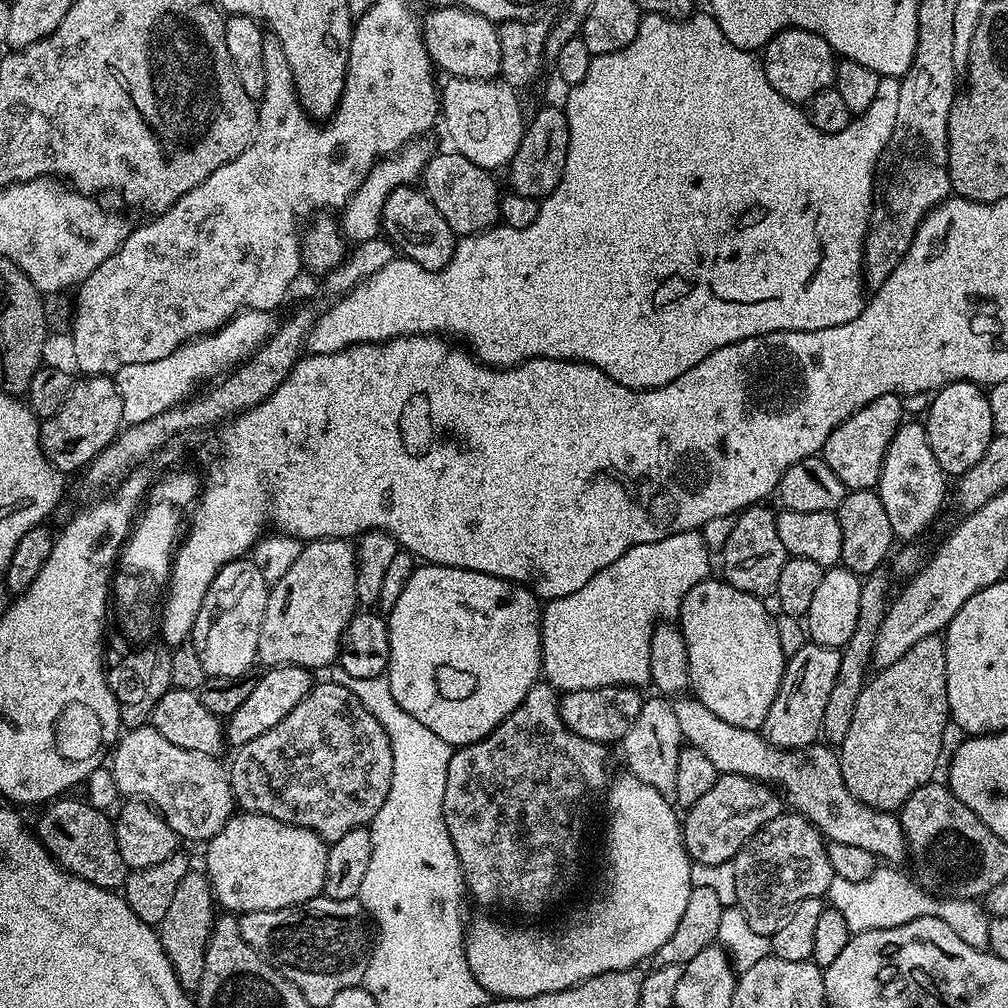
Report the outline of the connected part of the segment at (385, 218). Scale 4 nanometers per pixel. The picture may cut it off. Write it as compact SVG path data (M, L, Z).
M419 187L395 188L382 206L380 222L383 235L391 240L399 251L401 248L411 263L431 272L437 272L447 266L456 249L456 233L446 222L446 218L438 214L434 202L430 202L430 198L425 196Z

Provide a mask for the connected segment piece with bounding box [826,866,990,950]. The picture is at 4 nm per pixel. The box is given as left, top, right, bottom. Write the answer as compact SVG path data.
M880 866L866 882L846 882L846 878L832 877L826 893L827 903L842 918L846 918L849 933L886 930L907 924L915 924L918 918L938 918L949 932L958 934L962 942L971 948L987 949L990 942L990 917L988 909L979 899L966 900L956 896L941 896L921 888L911 875L895 872L895 867Z

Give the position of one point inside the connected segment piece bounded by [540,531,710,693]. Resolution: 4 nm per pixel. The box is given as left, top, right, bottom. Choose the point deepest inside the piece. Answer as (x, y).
(599, 636)

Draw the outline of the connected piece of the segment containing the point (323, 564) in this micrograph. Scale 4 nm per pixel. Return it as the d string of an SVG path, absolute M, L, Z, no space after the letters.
M309 540L303 545L298 554L298 558L294 558L294 566L290 566L290 570L286 570L286 574L282 574L282 578L278 578L278 582L271 585L268 589L268 601L266 602L266 614L262 618L262 630L258 630L258 650L256 651L256 659L262 665L268 668L280 668L284 664L293 664L299 668L309 670L317 670L316 668L327 669L329 666L337 663L340 654L340 639L346 630L346 626L351 622L353 616L358 611L358 603L355 594L355 576L357 567L357 549L353 547L348 540Z

